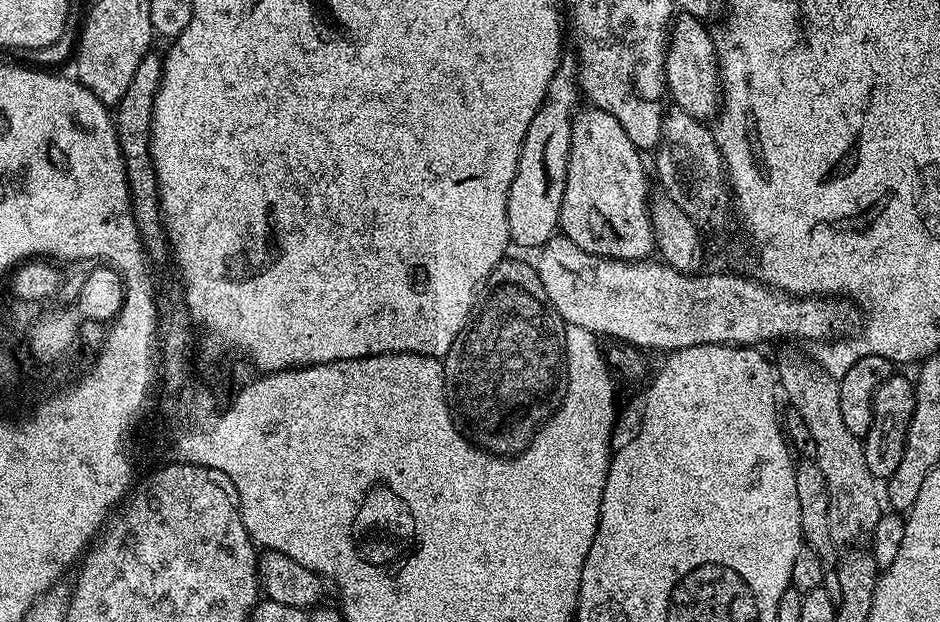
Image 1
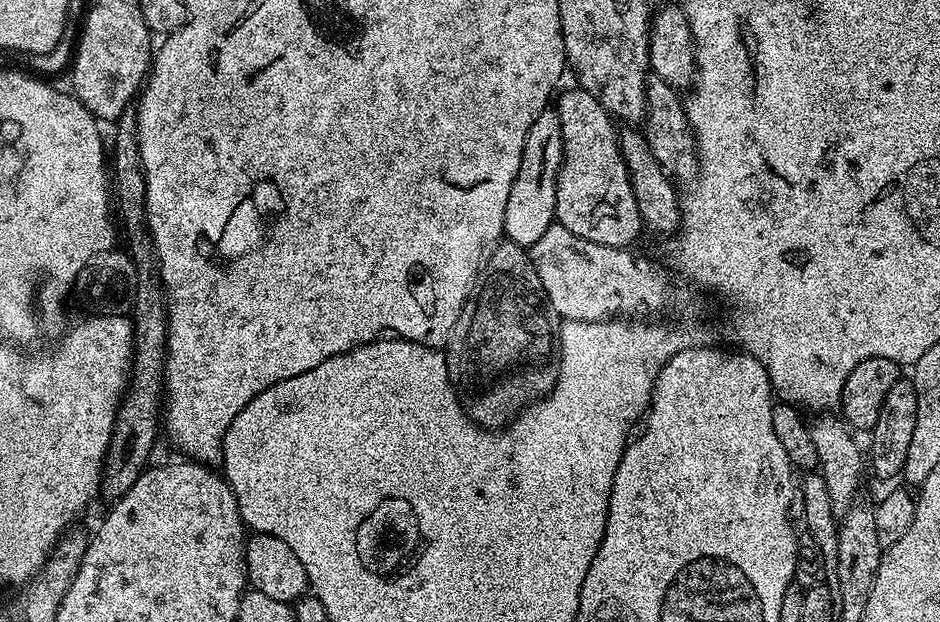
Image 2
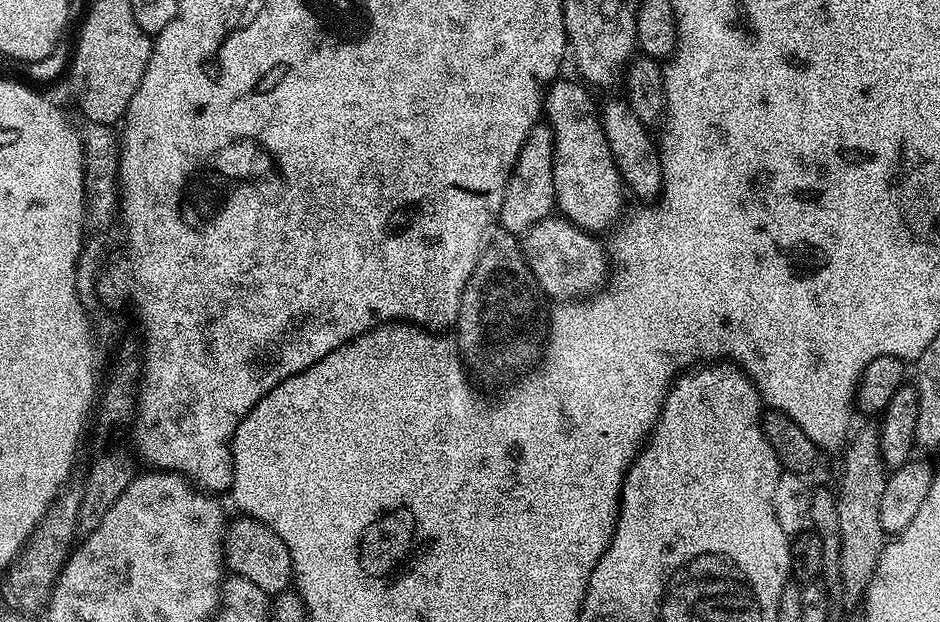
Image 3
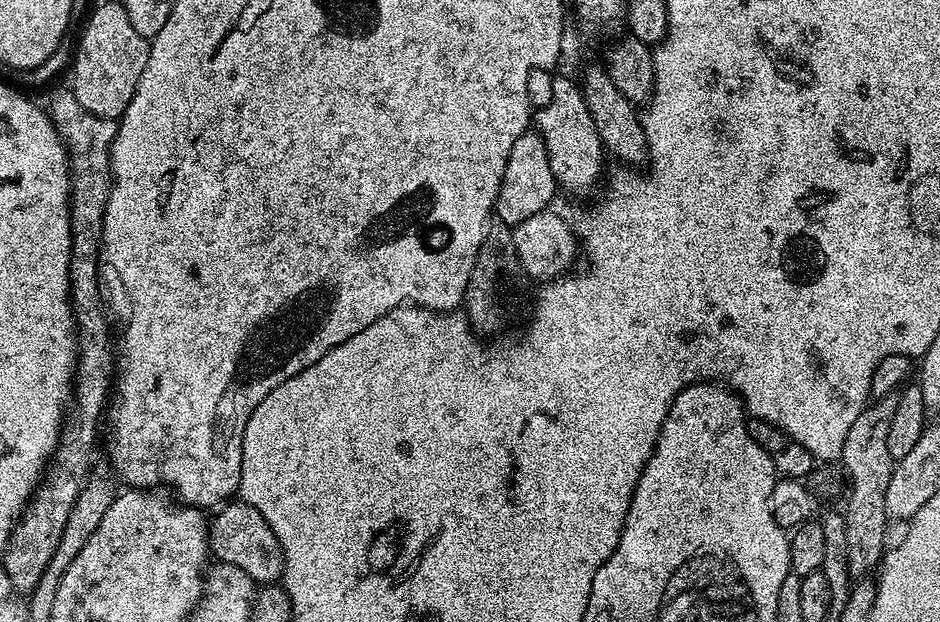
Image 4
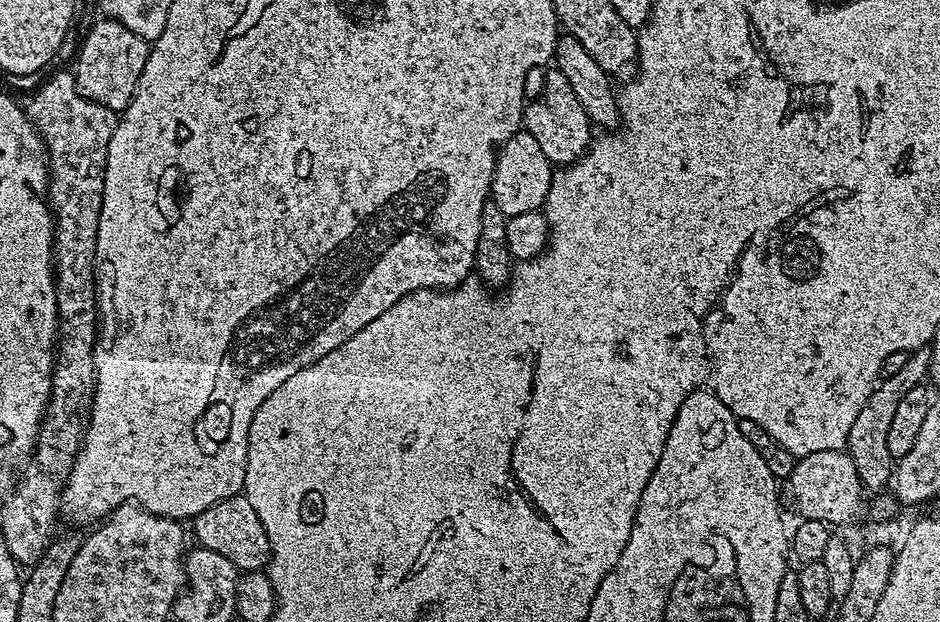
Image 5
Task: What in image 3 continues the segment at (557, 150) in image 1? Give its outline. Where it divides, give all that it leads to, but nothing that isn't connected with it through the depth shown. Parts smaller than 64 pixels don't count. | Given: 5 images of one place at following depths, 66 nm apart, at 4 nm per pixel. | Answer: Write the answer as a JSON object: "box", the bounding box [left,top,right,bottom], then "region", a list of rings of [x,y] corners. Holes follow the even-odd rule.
{"box":[498,123,556,234],"region":[[[546,123],[535,124],[526,134],[526,142],[516,159],[512,177],[508,179],[504,201],[500,207],[498,224],[503,231],[523,234],[542,218],[553,215],[556,208],[554,194],[554,134]]]}

